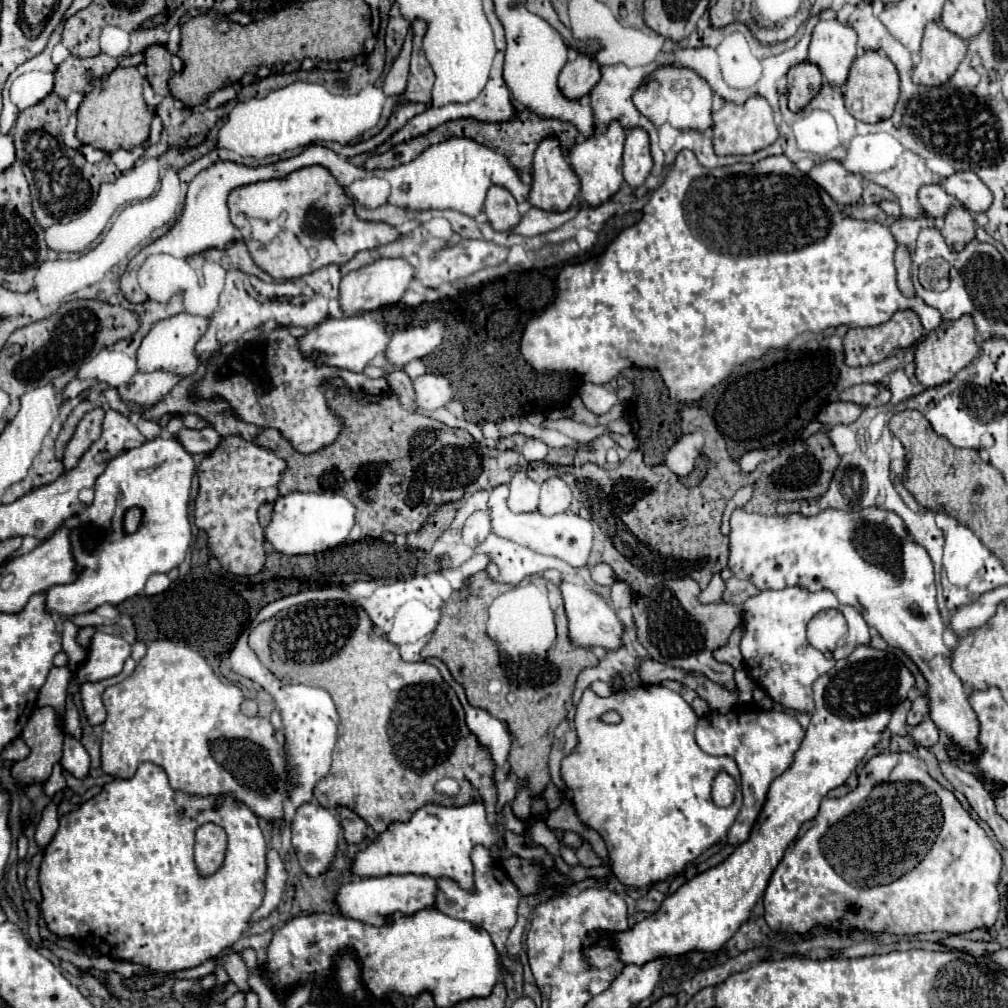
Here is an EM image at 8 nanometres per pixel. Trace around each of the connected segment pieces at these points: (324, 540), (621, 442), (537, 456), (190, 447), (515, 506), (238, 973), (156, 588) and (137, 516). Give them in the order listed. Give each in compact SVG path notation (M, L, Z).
M292 492L288 496L280 496L274 504L272 522L266 528L266 540L286 556L298 554L316 554L332 550L340 544L350 540L350 530L356 524L354 520L354 504L334 492L320 492L320 494L302 494Z
M610 434L616 442L618 442L618 446L622 446L622 448L626 448L626 450L638 450L640 448L640 442L632 436L632 434L628 434L628 436L616 436L616 434Z
M528 440L522 448L522 456L526 458L526 462L538 462L538 460L544 460L548 454L548 446L540 440Z
M184 428L178 434L178 440L182 442L182 446L190 454L196 454L196 452L210 454L212 450L216 450L216 446L220 444L222 436L214 428L202 428L202 430L188 430L188 428Z
M516 472L508 484L508 508L512 512L536 512L538 510L538 496L540 486L532 482L524 472Z
M226 954L220 958L220 964L226 968L226 972L230 974L232 982L242 990L242 992L248 992L250 986L248 986L248 978L246 978L246 964L242 962L242 958L238 954Z
M152 574L150 578L148 578L148 582L146 582L146 594L148 596L154 596L154 594L160 594L160 592L164 592L166 588L168 588L168 584L170 584L170 578L166 576L166 574Z
M130 508L124 514L124 534L136 532L140 524L142 524L142 510L140 508Z

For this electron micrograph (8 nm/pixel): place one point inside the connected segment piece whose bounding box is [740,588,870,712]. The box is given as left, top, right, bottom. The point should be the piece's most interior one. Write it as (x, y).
(777, 655)

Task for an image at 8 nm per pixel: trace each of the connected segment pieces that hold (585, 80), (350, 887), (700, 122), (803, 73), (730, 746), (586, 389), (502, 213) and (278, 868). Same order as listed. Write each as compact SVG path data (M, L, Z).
M578 54L574 62L568 62L558 78L560 92L568 96L568 100L580 100L582 96L590 94L590 90L600 80L600 66L584 54Z
M382 876L382 878L360 878L356 882L346 884L340 888L336 902L340 906L342 916L348 916L352 920L360 920L364 924L372 926L384 926L390 922L390 916L400 912L406 916L412 916L424 908L434 908L436 906L436 892L438 884L436 878L430 876Z
M662 66L652 72L634 94L634 106L656 126L668 122L678 130L698 132L712 128L712 90L706 80L688 68Z
M802 62L788 72L788 106L792 112L800 112L814 96L818 96L822 88L822 74L820 70L810 64Z
M738 706L728 714L708 712L696 724L696 742L698 746L712 756L732 756L742 774L742 794L744 804L728 832L730 844L742 844L748 840L754 822L758 820L762 806L766 802L768 788L774 778L778 778L786 766L792 762L794 752L798 750L804 738L804 730L794 714L786 710L760 710L756 706Z
M586 382L586 384L582 386L580 396L582 396L584 406L586 406L590 412L598 414L598 416L600 416L600 414L606 414L614 404L618 404L616 392L610 392L610 390L606 390L604 386L596 386L596 384L590 384L590 382Z
M492 186L488 190L484 200L484 212L492 228L496 228L496 232L512 230L520 222L518 204L514 196L506 188L500 188L500 186Z
M276 850L268 852L268 872L266 872L266 896L262 906L252 914L250 922L258 922L262 918L266 918L272 910L276 910L280 896L284 892L284 884L286 884L286 870L284 864L278 856Z

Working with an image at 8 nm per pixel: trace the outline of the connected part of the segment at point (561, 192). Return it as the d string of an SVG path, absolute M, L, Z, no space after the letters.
M546 138L538 144L538 150L534 154L534 176L532 178L534 178L534 182L532 182L532 192L528 196L528 202L534 208L546 210L546 212L564 212L578 198L580 180L574 174L574 170L570 168L570 164L564 160L560 144L554 138Z

